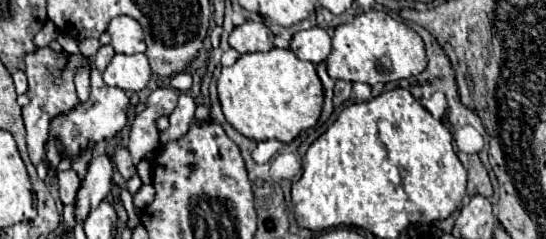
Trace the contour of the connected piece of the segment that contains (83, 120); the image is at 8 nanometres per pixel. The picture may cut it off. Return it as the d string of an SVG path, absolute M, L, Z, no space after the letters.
M103 45L97 55L95 55L95 61L93 61L93 67L91 67L91 93L89 93L89 99L81 105L77 105L75 109L71 109L71 113L67 113L67 123L73 123L69 131L59 131L57 133L57 141L61 145L61 153L63 157L67 157L69 161L73 161L83 149L89 149L93 147L95 143L103 141L103 139L109 139L113 137L115 133L119 133L125 125L127 125L127 109L129 109L129 95L119 89L119 87L109 87L103 83L101 75L105 71L105 67L109 65L109 61L113 59L115 51L111 45Z

